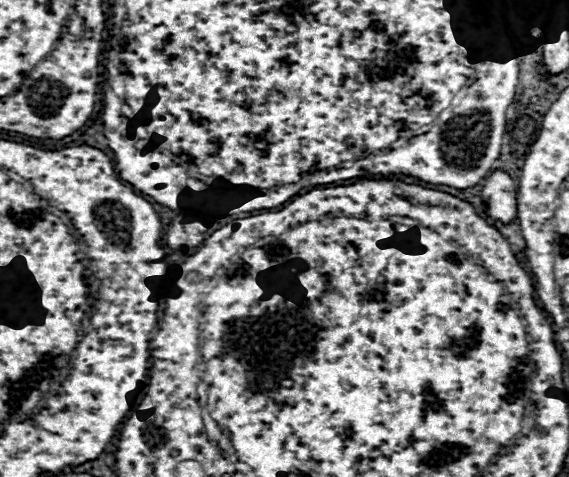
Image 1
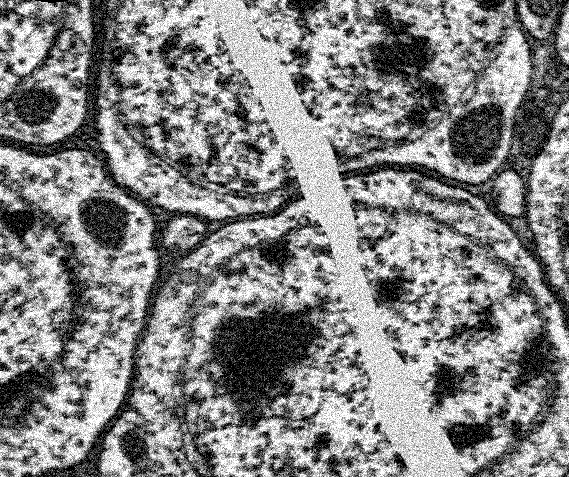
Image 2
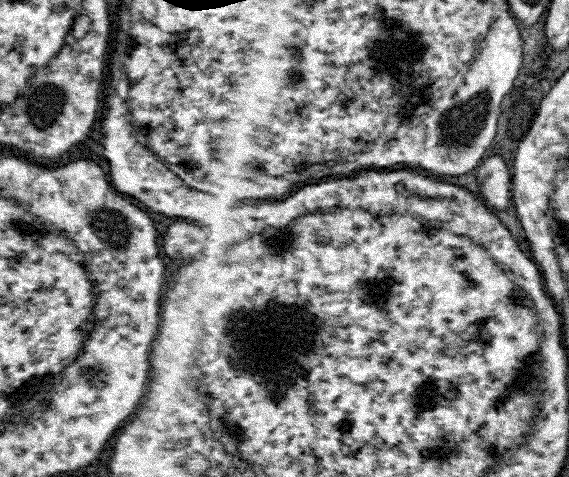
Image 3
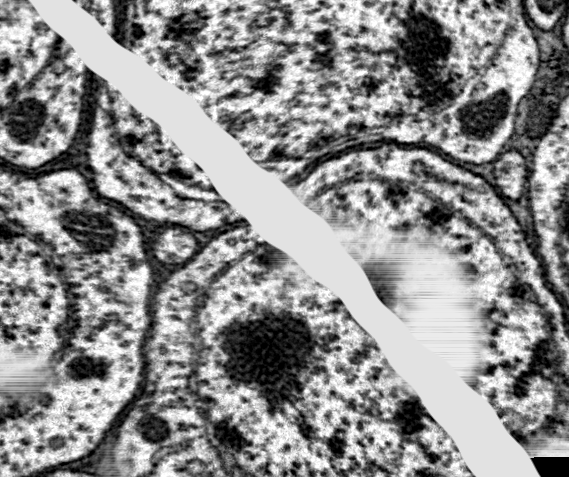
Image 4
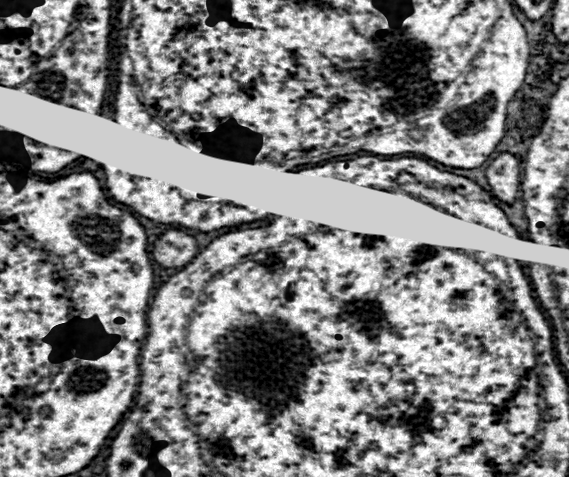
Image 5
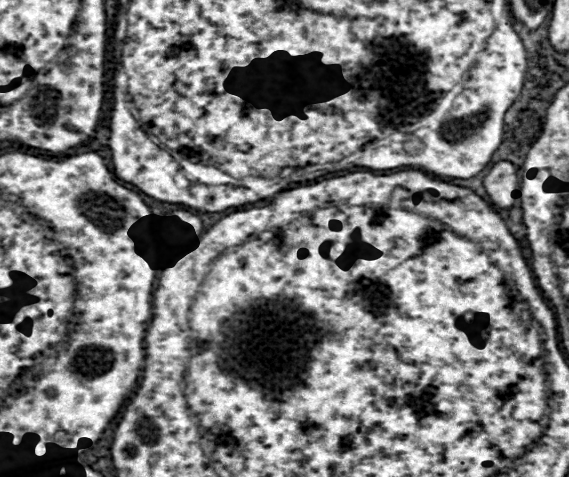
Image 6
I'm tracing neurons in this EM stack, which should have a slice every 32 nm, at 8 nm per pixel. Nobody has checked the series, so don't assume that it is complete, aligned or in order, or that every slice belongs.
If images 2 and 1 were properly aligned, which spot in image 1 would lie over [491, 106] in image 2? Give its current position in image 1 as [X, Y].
[481, 107]

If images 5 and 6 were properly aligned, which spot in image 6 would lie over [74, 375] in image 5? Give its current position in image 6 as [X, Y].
[80, 356]

